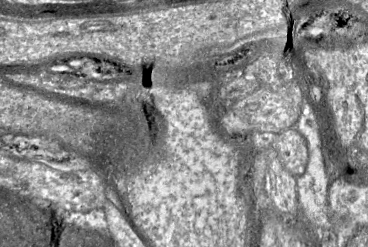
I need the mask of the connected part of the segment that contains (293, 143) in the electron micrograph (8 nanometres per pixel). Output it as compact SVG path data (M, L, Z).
M295 128L278 133L270 146L277 151L283 166L293 176L301 176L308 163L308 147L305 138Z

